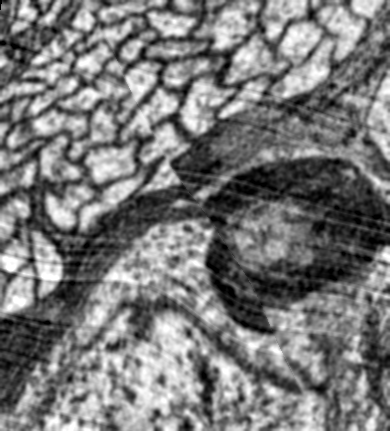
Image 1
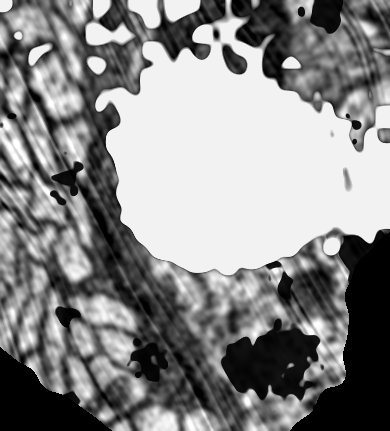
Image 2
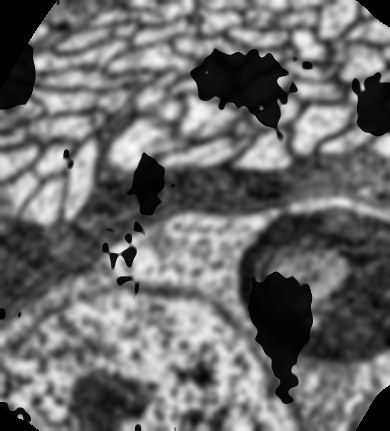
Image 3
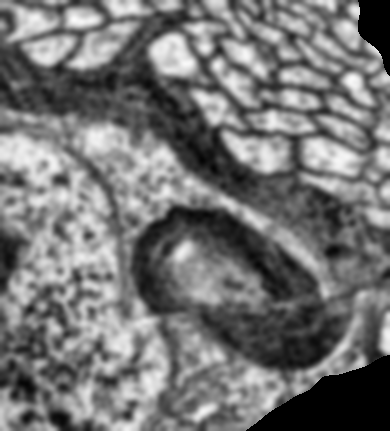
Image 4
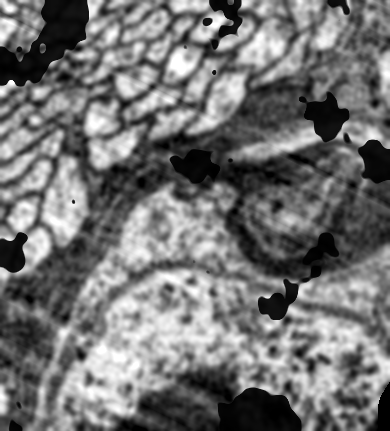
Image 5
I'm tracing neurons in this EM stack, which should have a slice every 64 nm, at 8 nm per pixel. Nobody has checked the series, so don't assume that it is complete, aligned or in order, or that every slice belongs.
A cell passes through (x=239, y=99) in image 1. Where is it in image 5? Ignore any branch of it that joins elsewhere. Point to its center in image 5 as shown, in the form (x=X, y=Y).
(x=291, y=65)

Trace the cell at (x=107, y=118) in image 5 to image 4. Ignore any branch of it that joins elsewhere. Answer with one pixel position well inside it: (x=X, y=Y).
(x=201, y=35)

